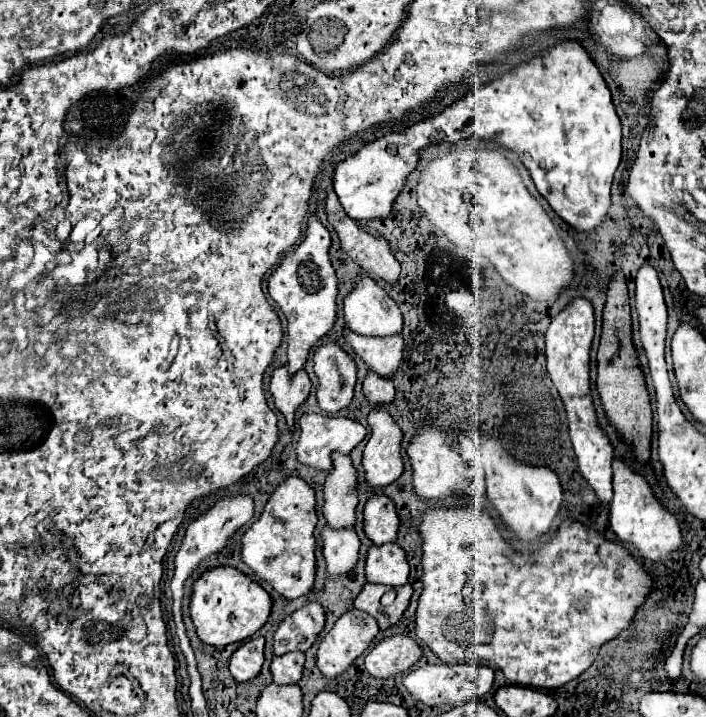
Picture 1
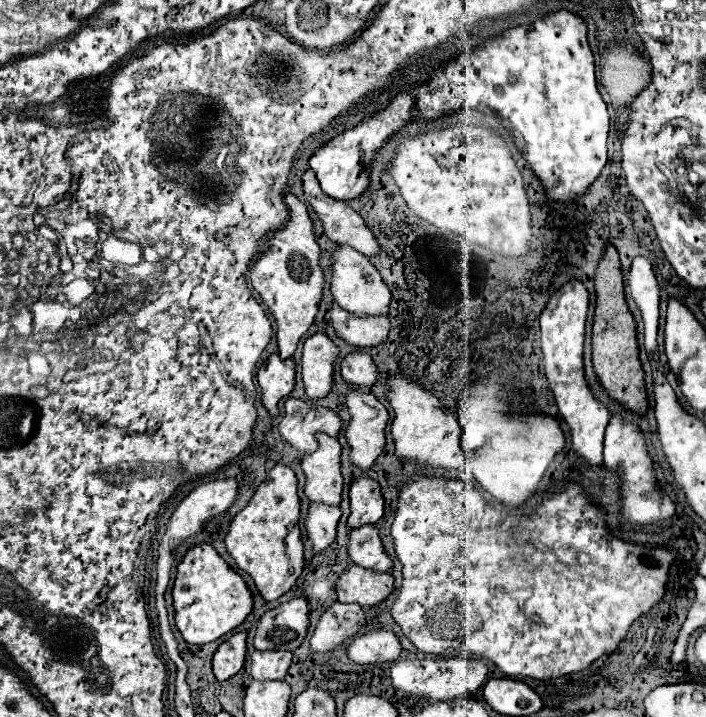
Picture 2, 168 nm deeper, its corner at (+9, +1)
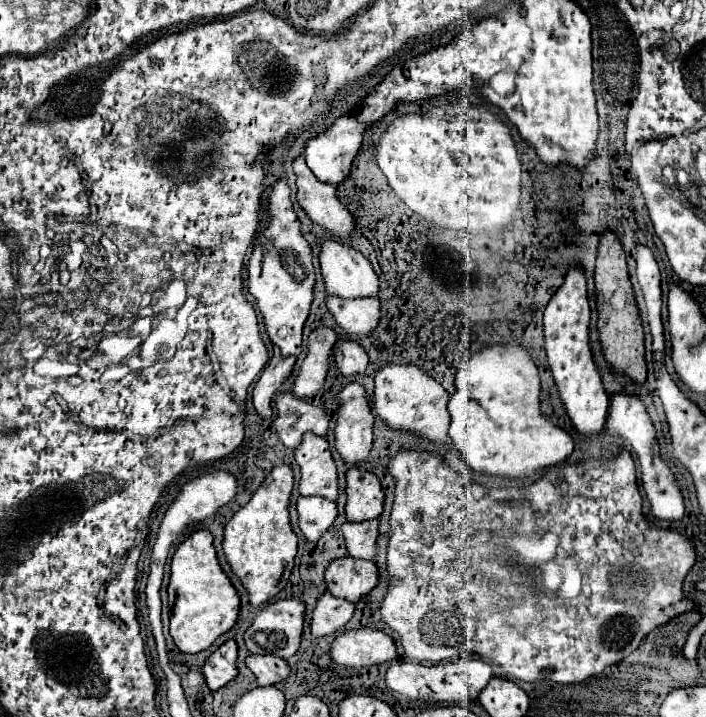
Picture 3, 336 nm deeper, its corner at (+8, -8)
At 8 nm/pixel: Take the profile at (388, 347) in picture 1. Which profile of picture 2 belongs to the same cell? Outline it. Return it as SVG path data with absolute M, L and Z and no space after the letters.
M336 304L332 306L330 316L336 328L336 334L352 346L358 346L358 348L378 346L388 338L388 330L390 330L388 316L360 318L356 314L354 316L348 314L348 310Z

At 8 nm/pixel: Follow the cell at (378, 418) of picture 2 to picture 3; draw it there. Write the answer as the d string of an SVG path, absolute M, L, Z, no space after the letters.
M349 383L341 393L341 409L335 425L335 447L343 461L357 465L365 461L373 449L373 423L365 389L359 383Z

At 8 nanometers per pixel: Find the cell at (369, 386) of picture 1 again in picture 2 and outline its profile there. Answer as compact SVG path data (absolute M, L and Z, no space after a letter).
M352 352L340 362L342 378L354 388L366 388L376 384L378 370L366 352Z

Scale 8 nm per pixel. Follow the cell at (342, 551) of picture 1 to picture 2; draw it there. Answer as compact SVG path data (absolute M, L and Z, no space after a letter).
M310 504L308 516L306 516L306 532L310 542L314 544L314 550L324 550L330 546L330 542L336 536L336 524L340 518L338 506L328 504Z

